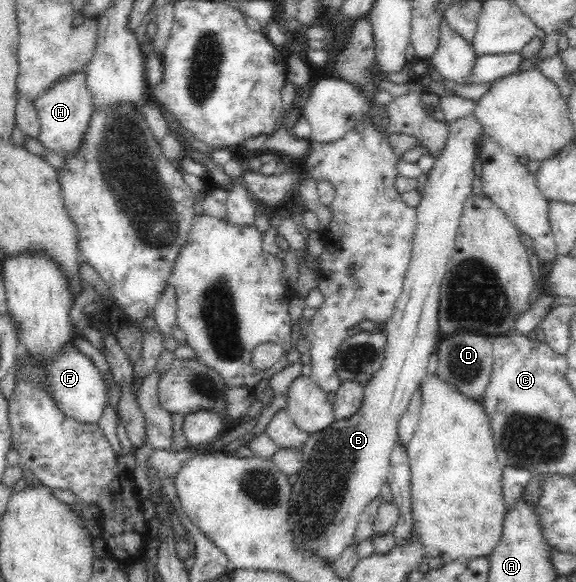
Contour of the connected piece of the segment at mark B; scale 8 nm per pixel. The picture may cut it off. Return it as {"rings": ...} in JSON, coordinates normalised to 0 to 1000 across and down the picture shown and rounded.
{"rings":[[[819,196],[800,201],[780,215],[778,239],[755,271],[753,285],[743,294],[743,308],[731,342],[722,354],[722,392],[715,418],[710,455],[701,476],[694,509],[682,529],[682,545],[667,565],[672,577],[668,620],[663,634],[632,663],[632,689],[620,710],[602,720],[585,722],[571,734],[536,746],[524,773],[524,806],[516,813],[517,826],[507,833],[502,873],[503,916],[509,918],[509,940],[549,954],[561,967],[578,967],[582,960],[615,933],[620,895],[634,869],[660,851],[665,830],[672,828],[677,785],[691,756],[691,727],[703,710],[717,679],[727,668],[741,641],[743,620],[757,608],[760,591],[769,582],[760,555],[764,490],[776,466],[776,452],[786,435],[788,414],[802,371],[807,340],[819,332],[821,273],[828,270],[826,239],[837,229],[837,216]]]}

